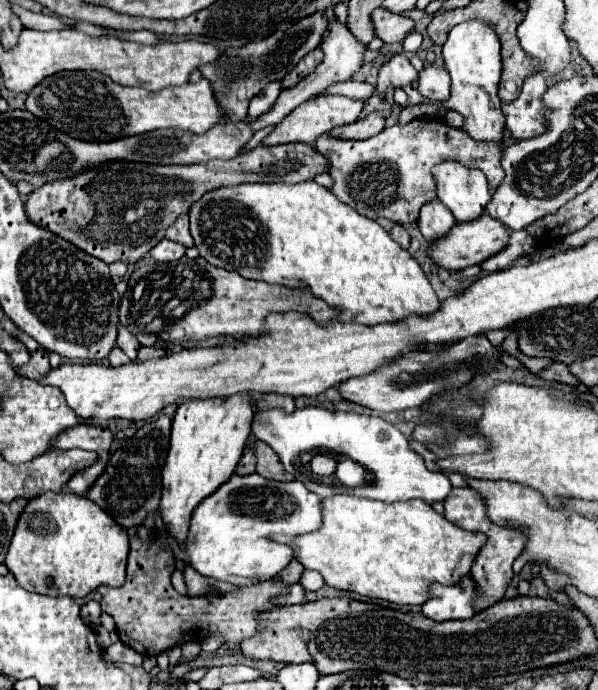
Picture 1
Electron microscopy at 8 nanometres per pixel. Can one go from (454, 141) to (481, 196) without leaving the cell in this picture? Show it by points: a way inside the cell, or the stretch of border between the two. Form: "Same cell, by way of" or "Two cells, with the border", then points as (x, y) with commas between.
Two cells, with the border (436, 197), (436, 186), (432, 169), (437, 164), (442, 164), (447, 160), (454, 160), (470, 169), (481, 170), (487, 177), (490, 189), (493, 190)

